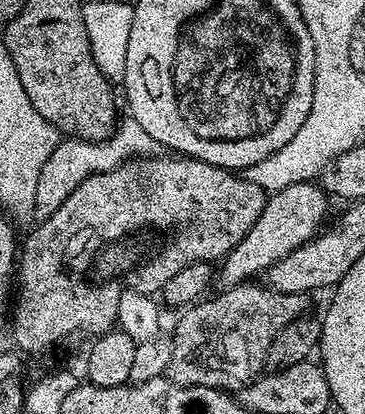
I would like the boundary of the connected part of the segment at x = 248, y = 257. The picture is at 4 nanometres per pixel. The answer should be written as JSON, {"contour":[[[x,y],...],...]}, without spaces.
{"contour":[[[316,182],[286,186],[286,190],[271,193],[267,197],[261,217],[254,222],[246,236],[225,254],[215,269],[212,288],[217,293],[228,292],[262,274],[274,262],[278,262],[278,258],[286,258],[292,250],[298,250],[300,246],[310,242],[325,227],[328,200],[329,193]]]}

